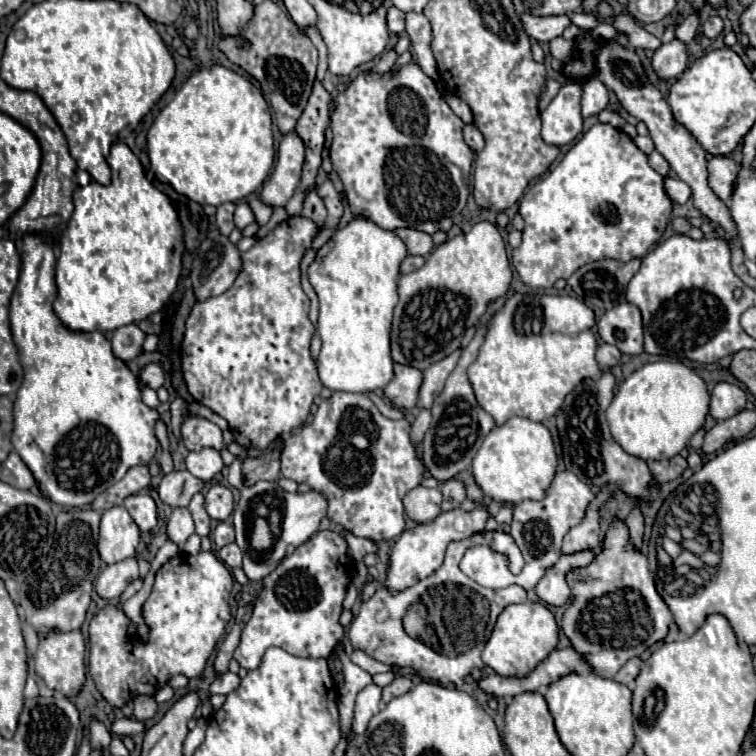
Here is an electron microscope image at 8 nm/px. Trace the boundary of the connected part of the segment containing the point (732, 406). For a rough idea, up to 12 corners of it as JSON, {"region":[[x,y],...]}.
{"region":[[729,382],[711,392],[709,414],[727,420],[747,404],[747,394]]}

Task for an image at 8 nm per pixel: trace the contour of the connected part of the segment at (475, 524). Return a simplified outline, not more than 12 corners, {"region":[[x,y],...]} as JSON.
{"region":[[487,506],[405,530],[383,586],[399,592],[443,564],[449,542],[483,532]]}

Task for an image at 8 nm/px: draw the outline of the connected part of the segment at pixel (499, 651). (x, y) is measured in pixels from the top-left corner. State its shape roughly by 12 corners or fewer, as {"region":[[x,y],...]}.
{"region":[[511,604],[501,612],[483,662],[523,678],[555,650],[549,608]]}

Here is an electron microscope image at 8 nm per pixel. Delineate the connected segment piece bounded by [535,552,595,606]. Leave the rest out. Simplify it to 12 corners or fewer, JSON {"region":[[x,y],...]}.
{"region":[[593,552],[561,556],[535,594],[549,606],[573,598],[567,574],[585,568]]}

